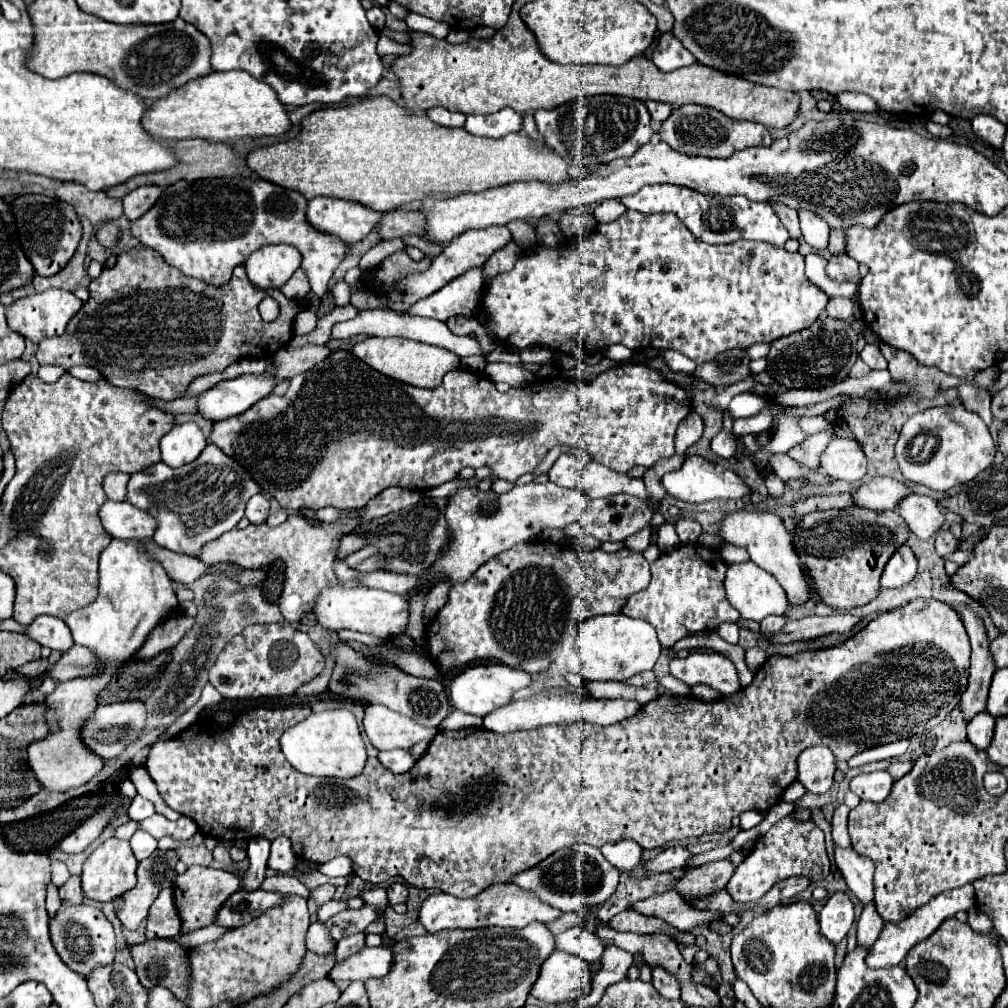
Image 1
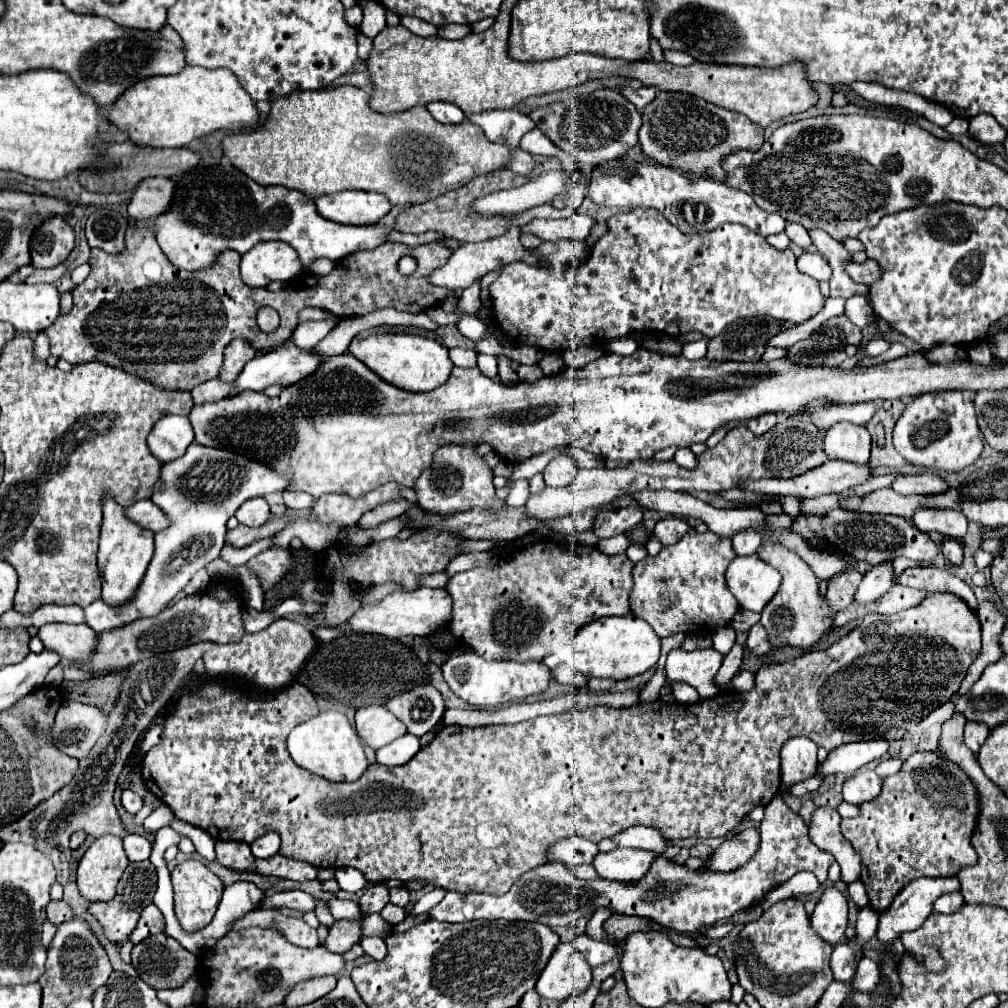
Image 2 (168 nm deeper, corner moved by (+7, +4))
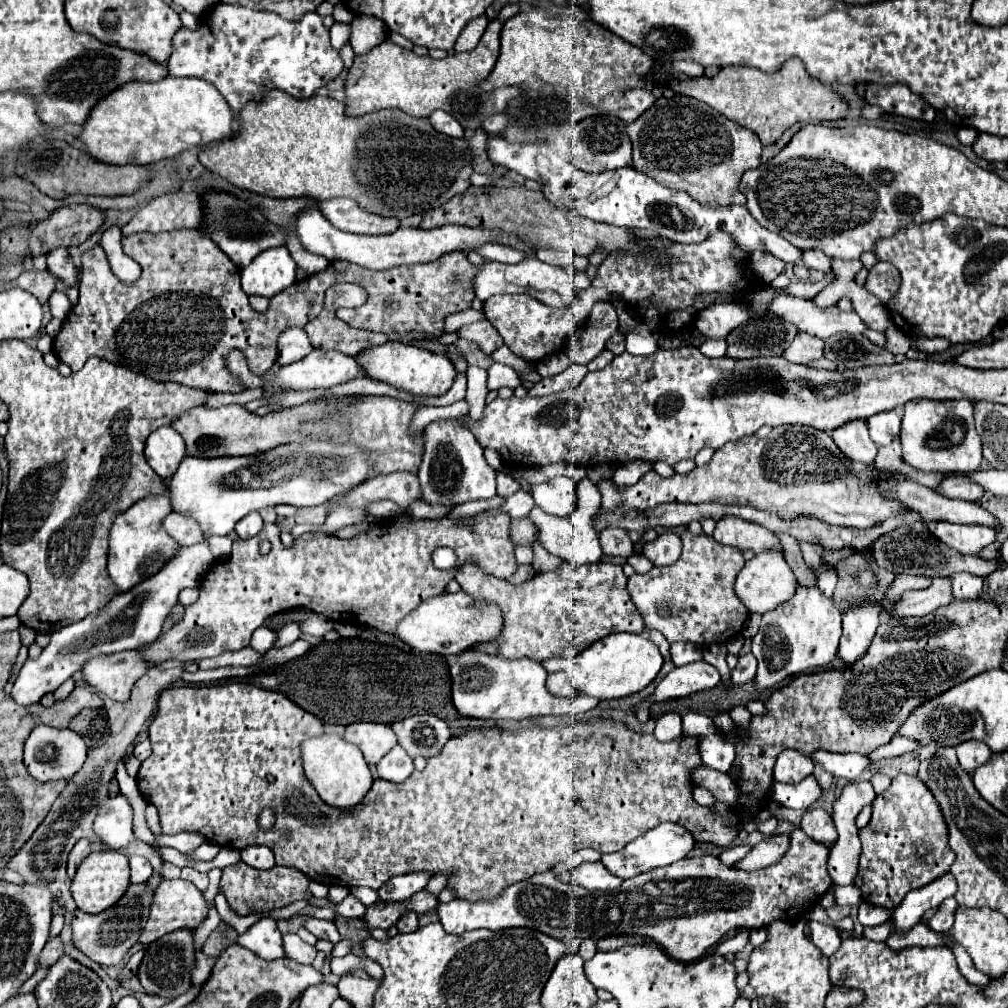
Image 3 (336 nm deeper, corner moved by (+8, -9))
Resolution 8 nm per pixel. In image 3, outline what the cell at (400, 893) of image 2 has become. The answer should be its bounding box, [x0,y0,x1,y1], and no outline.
[397,913,419,933]

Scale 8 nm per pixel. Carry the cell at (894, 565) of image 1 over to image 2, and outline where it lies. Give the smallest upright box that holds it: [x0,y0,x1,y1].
[854,560,894,604]

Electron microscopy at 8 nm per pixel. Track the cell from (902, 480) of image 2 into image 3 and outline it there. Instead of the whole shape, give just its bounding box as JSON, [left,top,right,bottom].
[939,475,985,501]

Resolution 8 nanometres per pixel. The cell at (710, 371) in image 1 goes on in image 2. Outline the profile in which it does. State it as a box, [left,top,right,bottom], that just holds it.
[706,318,780,362]

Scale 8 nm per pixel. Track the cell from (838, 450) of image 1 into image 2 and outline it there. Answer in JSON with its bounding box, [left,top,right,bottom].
[824,422,870,464]

